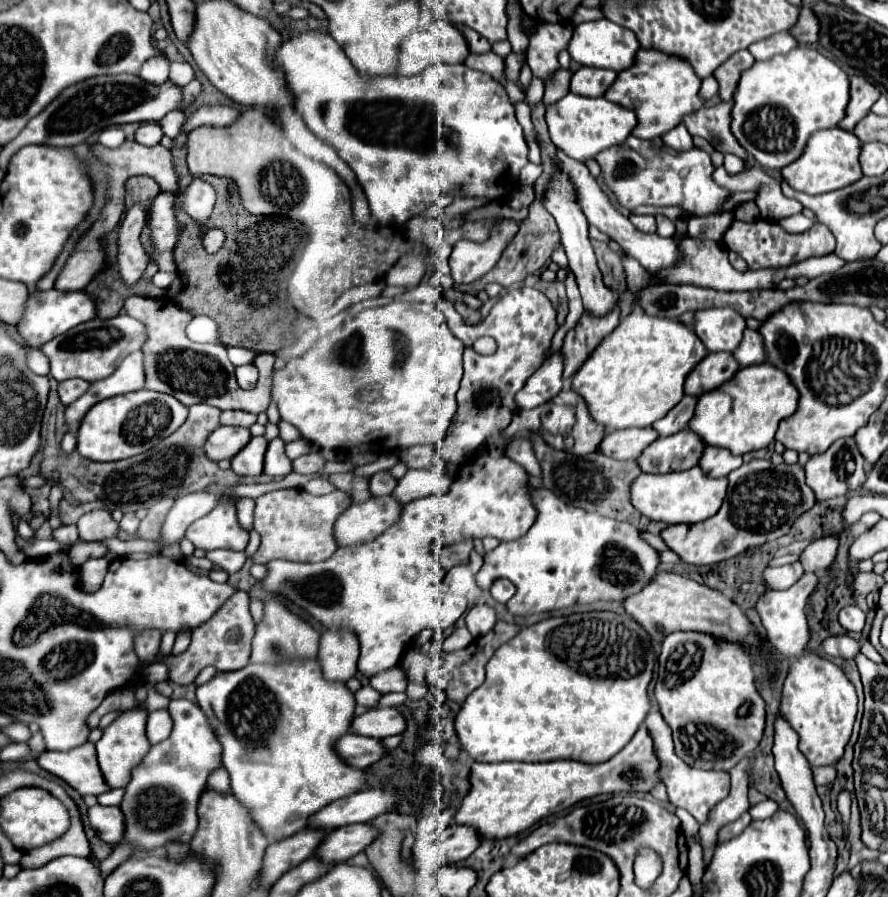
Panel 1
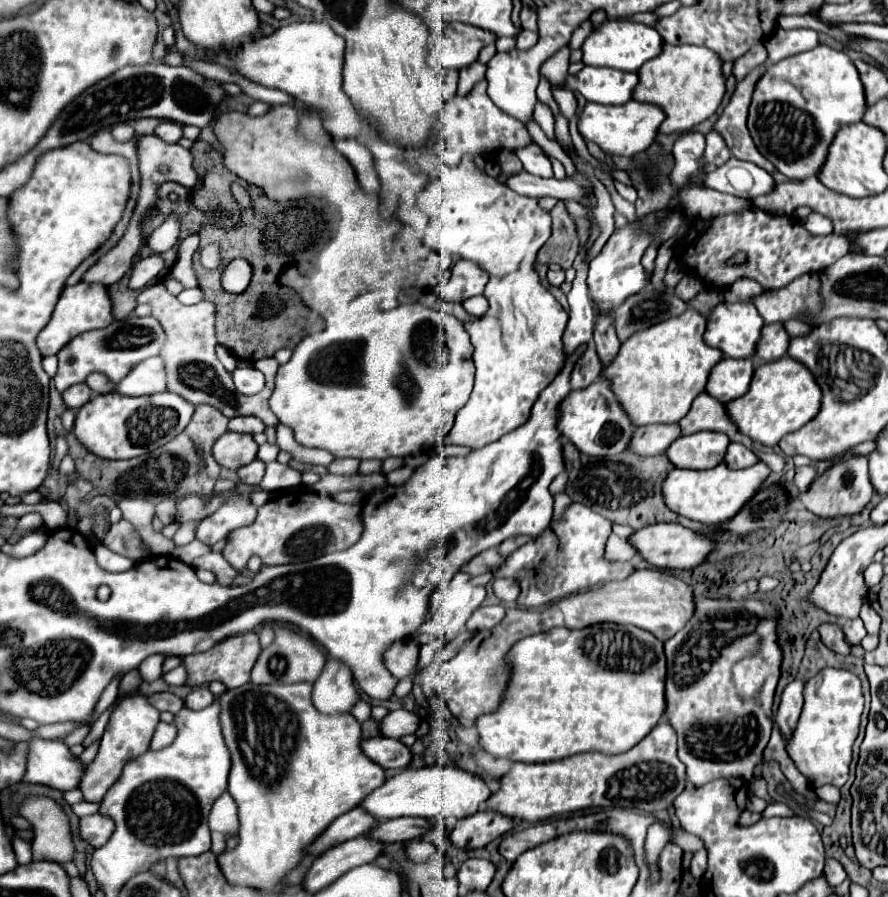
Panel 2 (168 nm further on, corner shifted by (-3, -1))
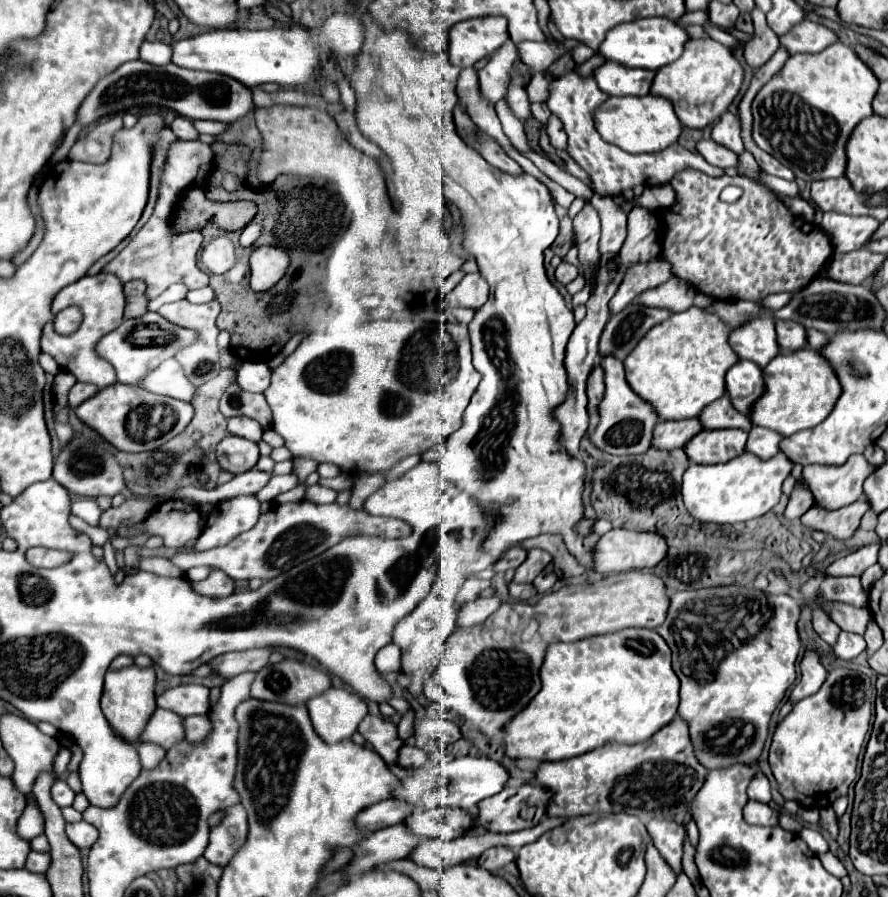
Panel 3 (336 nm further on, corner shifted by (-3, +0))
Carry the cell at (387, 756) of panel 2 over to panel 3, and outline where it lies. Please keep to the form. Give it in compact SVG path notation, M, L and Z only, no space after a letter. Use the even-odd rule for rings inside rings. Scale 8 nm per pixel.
M403 746L399 750L399 766L403 766L403 768L419 768L419 766L427 764L427 760L429 760L429 756L415 746Z

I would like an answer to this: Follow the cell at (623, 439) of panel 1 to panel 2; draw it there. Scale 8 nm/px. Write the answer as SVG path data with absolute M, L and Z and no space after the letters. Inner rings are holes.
M643 425L633 431L629 449L637 455L661 455L681 435L679 425Z

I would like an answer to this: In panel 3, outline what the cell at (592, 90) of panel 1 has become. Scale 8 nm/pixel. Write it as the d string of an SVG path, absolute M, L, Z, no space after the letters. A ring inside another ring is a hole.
M611 60L595 70L595 80L599 88L609 96L645 96L649 94L653 76L653 70L627 68Z

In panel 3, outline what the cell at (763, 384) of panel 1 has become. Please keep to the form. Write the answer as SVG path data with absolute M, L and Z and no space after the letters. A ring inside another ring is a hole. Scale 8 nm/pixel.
M811 348L779 354L779 358L773 358L769 366L763 370L763 378L767 394L763 394L759 402L755 402L755 410L751 412L751 422L775 430L783 436L791 436L799 430L821 424L831 414L843 392L833 366L827 362L827 358L823 358L819 350Z

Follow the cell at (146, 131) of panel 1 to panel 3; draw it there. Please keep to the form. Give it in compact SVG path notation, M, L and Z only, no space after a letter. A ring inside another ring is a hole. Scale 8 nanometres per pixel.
M177 116L171 124L171 130L177 134L179 140L197 140L199 138L199 132L195 130L193 122L183 118L183 116Z

